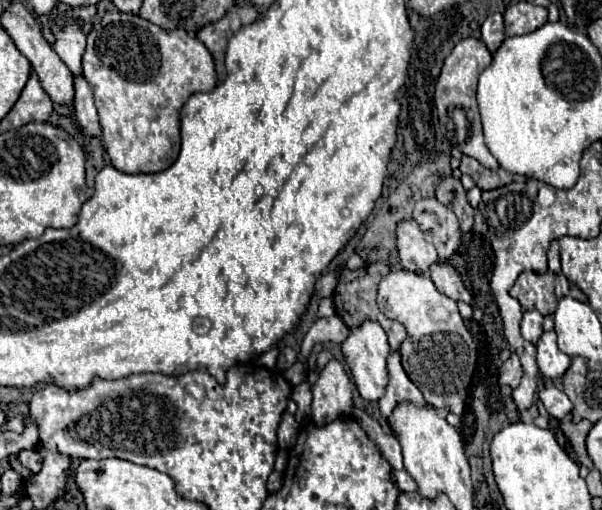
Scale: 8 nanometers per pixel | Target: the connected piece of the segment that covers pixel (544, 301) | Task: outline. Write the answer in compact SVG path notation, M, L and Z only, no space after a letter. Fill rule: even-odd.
M552 241L550 245L550 259L552 265L548 267L546 273L532 273L524 271L518 275L514 287L510 289L510 295L520 301L524 309L536 309L542 315L552 315L556 311L558 301L564 297L562 295L562 273L560 273L560 257L558 257L558 243Z

